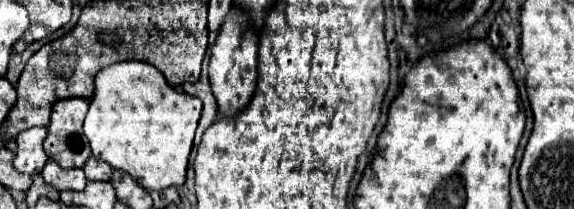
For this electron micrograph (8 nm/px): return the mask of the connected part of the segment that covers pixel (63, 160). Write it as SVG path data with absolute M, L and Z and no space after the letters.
M71 97L53 105L51 123L43 141L49 159L57 161L65 169L83 167L91 157L89 141L83 135L83 119L89 109L89 99Z

